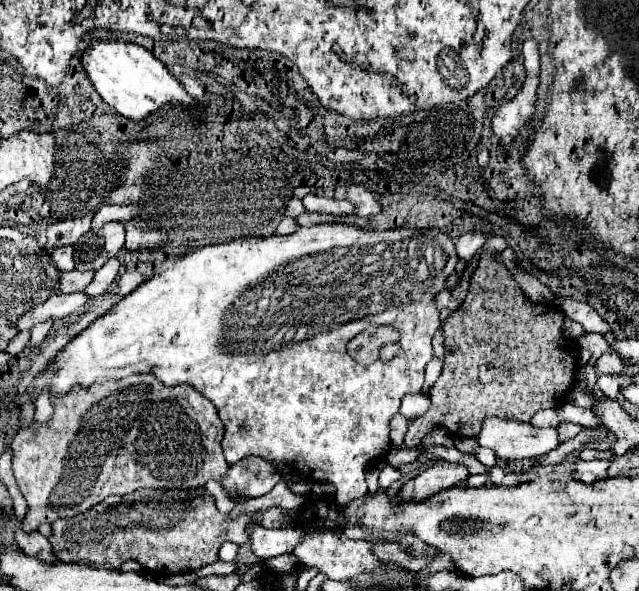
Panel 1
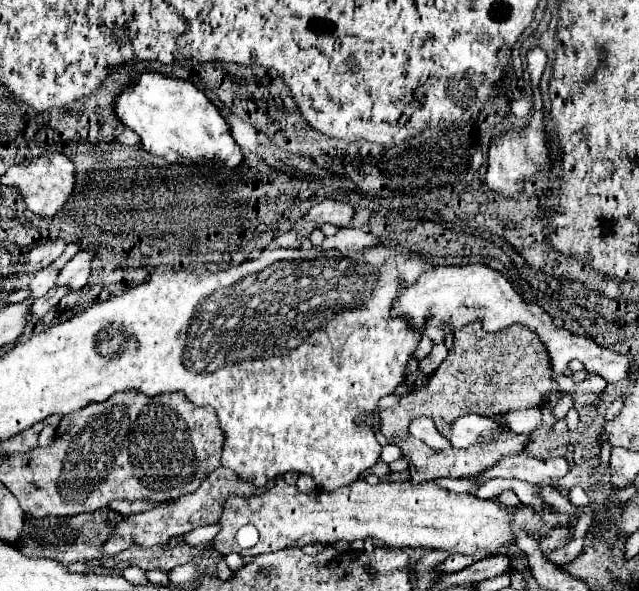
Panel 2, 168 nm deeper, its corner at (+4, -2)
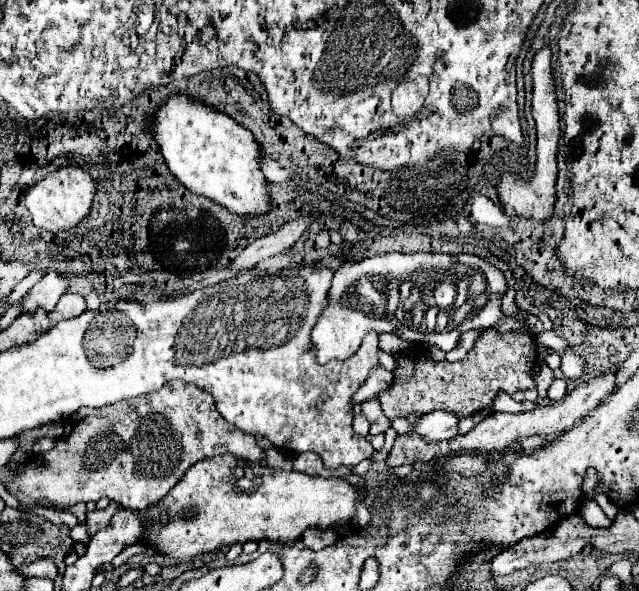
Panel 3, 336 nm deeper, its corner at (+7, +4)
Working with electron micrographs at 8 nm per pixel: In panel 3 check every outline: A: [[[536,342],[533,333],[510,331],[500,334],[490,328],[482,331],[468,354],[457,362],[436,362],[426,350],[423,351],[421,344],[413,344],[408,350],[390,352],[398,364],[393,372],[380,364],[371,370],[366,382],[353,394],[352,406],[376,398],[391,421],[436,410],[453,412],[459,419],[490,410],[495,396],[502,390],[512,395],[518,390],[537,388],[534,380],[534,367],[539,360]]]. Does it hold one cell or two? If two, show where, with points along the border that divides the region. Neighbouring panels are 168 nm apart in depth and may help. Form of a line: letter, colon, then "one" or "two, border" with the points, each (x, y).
A: two, border (393, 372), (391, 382), (376, 398)

